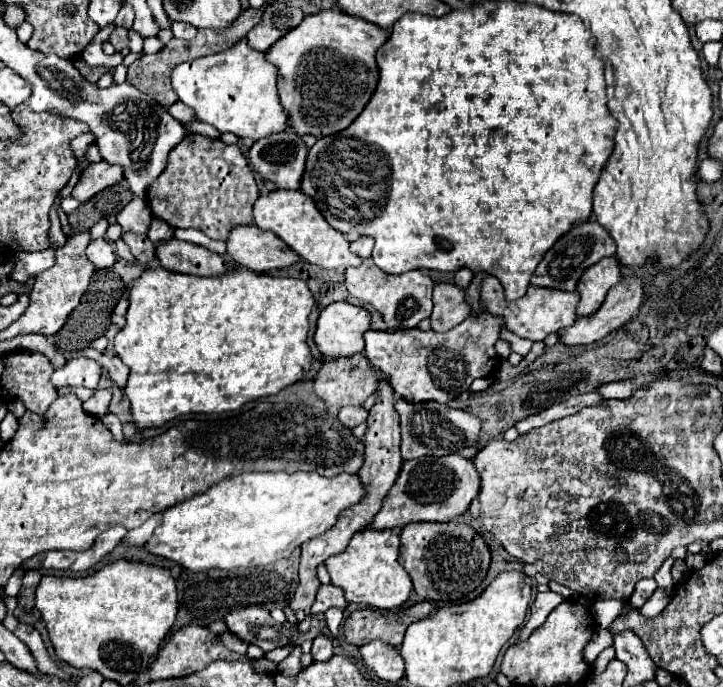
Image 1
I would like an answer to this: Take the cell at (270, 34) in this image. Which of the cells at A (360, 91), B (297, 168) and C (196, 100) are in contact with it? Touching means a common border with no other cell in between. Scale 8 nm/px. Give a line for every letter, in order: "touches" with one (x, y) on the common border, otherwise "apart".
A: touches (284, 34)
B: apart
C: touches (252, 47)

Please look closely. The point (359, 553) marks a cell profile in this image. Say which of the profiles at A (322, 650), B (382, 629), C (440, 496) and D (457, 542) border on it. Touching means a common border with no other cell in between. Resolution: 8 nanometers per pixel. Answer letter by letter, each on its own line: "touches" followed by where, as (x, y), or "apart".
A: apart
B: touches (383, 610)
C: touches (380, 529)
D: touches (402, 566)

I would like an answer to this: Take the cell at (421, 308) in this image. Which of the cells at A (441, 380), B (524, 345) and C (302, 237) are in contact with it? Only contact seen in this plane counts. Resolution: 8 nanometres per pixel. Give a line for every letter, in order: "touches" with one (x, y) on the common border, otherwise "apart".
A: touches (403, 329)
B: apart
C: touches (355, 254)

